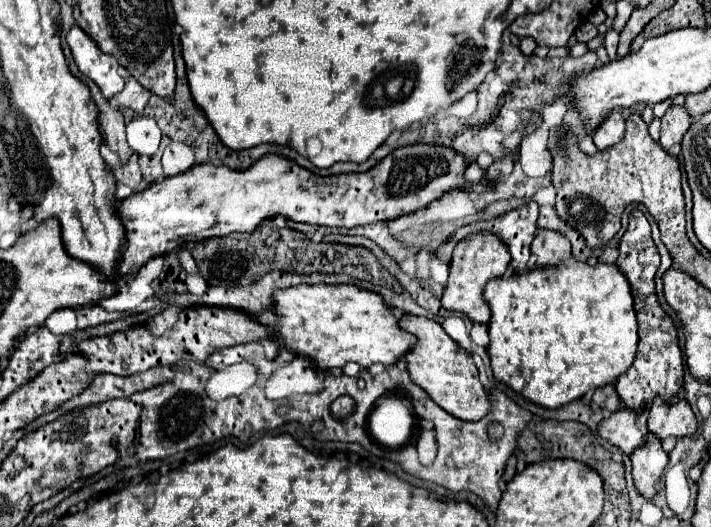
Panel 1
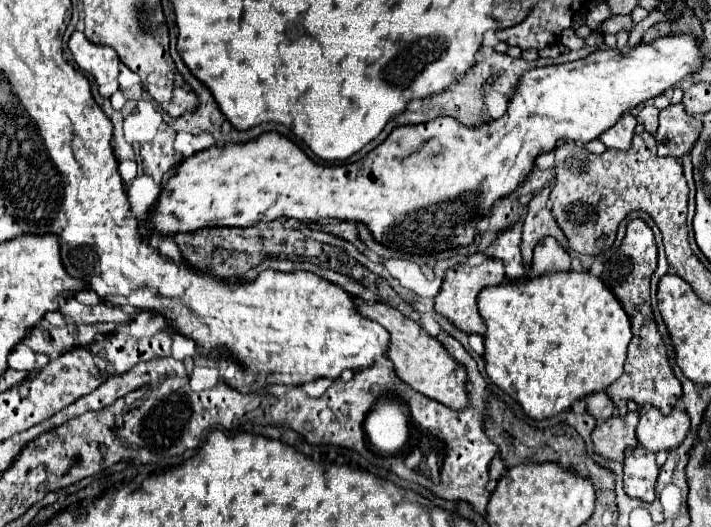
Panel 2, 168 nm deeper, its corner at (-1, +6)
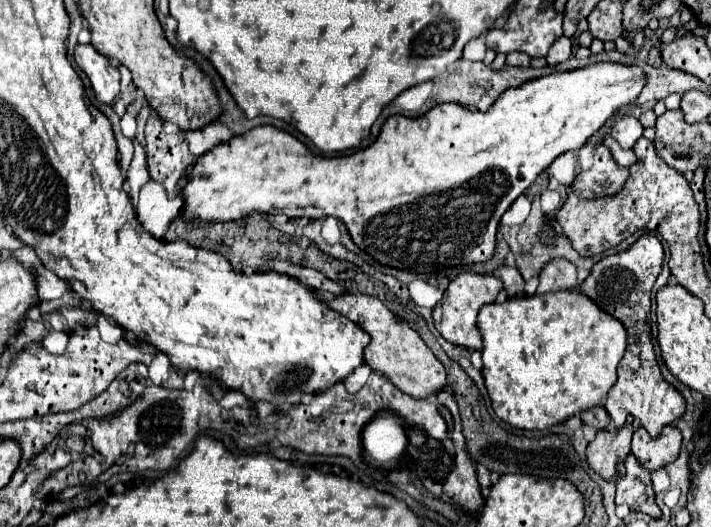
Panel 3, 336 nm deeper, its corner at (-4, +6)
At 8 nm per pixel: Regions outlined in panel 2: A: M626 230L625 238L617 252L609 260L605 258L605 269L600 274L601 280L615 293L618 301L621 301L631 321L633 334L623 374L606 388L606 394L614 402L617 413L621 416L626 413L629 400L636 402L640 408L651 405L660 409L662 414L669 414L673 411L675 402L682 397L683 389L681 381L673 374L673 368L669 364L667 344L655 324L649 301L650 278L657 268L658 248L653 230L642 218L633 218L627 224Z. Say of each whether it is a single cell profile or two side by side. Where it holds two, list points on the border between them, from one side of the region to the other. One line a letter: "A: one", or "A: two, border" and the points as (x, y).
A: one

